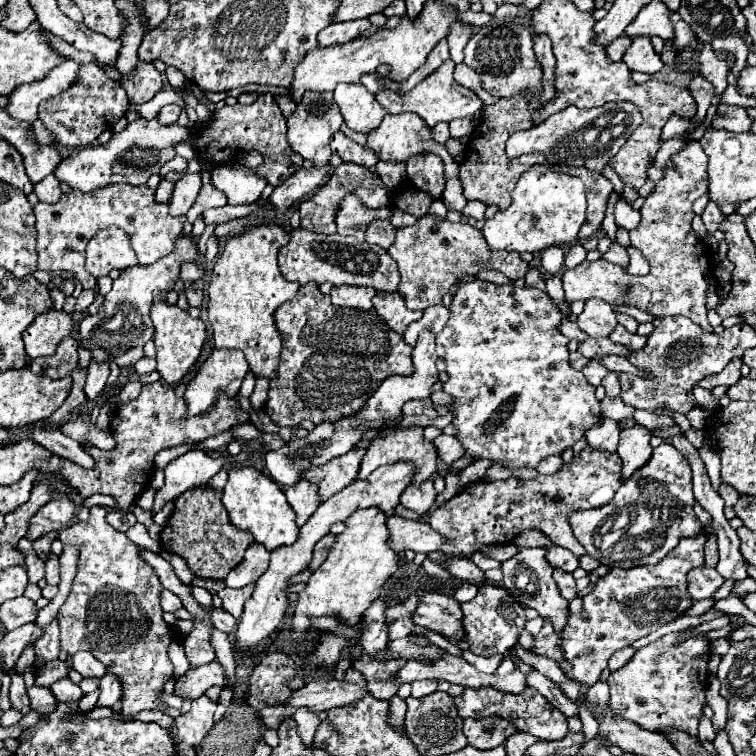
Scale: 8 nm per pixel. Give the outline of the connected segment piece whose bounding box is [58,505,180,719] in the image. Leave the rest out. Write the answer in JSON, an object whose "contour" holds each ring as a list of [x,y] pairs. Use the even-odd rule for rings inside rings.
{"contour":[[[100,505],[90,507],[90,519],[86,523],[78,521],[68,529],[62,529],[60,541],[82,547],[78,565],[76,565],[78,571],[76,571],[70,595],[58,613],[60,649],[66,651],[68,655],[74,655],[82,649],[94,653],[94,657],[106,665],[108,673],[120,679],[124,717],[130,719],[142,709],[156,709],[156,705],[160,703],[158,691],[168,679],[172,679],[172,673],[174,673],[174,665],[168,657],[168,647],[170,643],[180,639],[178,633],[162,619],[162,607],[160,607],[162,585],[158,581],[158,575],[146,561],[140,559],[136,545],[122,531],[116,531],[106,521],[106,511]]]}

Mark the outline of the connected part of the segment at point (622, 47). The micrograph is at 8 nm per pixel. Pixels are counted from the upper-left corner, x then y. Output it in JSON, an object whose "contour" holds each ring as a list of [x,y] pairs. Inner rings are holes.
{"contour":[[[626,35],[618,37],[616,41],[612,41],[612,43],[606,47],[608,59],[612,59],[612,61],[620,63],[620,61],[622,61],[622,55],[624,55],[624,51],[630,47],[630,43],[632,43],[632,39],[630,39],[630,37],[626,37]]]}

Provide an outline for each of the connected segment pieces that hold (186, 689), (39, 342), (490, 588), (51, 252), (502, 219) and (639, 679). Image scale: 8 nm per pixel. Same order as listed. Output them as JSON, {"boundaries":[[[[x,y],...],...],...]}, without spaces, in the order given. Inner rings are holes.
{"boundaries":[[[[212,661],[204,667],[186,671],[186,675],[182,675],[176,681],[174,695],[178,695],[182,701],[192,701],[192,699],[198,699],[200,695],[204,695],[204,691],[212,685],[218,685],[218,687],[226,685],[224,669],[216,661]]],[[[50,309],[40,313],[34,323],[24,331],[26,353],[36,359],[40,355],[54,355],[62,339],[72,333],[72,315],[66,311]]],[[[490,583],[478,585],[478,595],[472,601],[462,603],[460,607],[464,613],[462,617],[464,641],[470,645],[470,651],[474,655],[482,655],[482,657],[492,657],[496,653],[510,651],[516,645],[518,635],[526,623],[524,607],[516,603],[516,599],[512,599],[512,595],[504,591],[504,587],[490,585]]],[[[112,183],[112,187],[100,187],[90,193],[72,191],[62,195],[62,199],[56,205],[38,203],[34,207],[36,215],[36,231],[38,231],[38,269],[44,271],[70,271],[84,273],[84,249],[86,241],[90,241],[100,229],[116,225],[122,227],[130,239],[132,249],[140,259],[150,259],[156,263],[164,255],[172,253],[176,249],[176,239],[182,233],[186,217],[170,217],[166,203],[154,201],[154,191],[144,187],[128,187],[126,183]]],[[[536,165],[524,171],[512,191],[512,205],[486,219],[482,235],[492,251],[506,249],[516,253],[538,253],[552,245],[576,243],[576,233],[586,215],[586,191],[578,177],[556,173],[548,165]]],[[[694,627],[668,633],[662,639],[638,649],[624,667],[608,677],[612,713],[632,719],[638,727],[648,731],[666,733],[670,729],[678,729],[696,737],[698,723],[706,707],[704,685],[710,655],[710,639],[706,639],[706,633],[696,633]],[[688,633],[692,637],[688,637]]]]}

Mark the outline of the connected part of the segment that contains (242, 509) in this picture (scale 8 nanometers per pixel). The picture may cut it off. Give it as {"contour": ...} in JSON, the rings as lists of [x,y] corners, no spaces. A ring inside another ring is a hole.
{"contour":[[[254,467],[228,469],[228,483],[222,491],[222,503],[228,509],[230,521],[240,529],[248,529],[254,541],[262,543],[268,551],[280,545],[292,545],[298,537],[298,525],[294,521],[296,515],[292,515],[282,489]]]}

